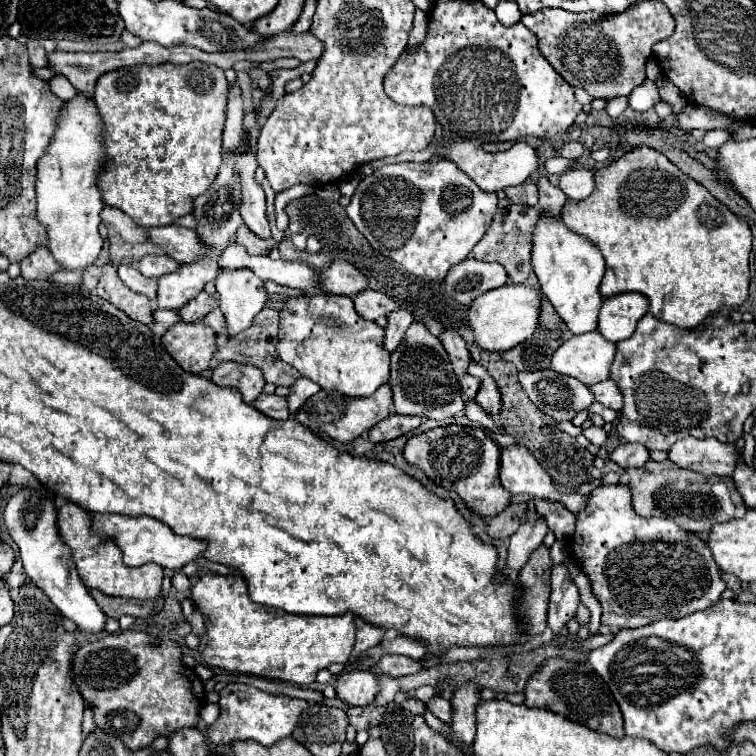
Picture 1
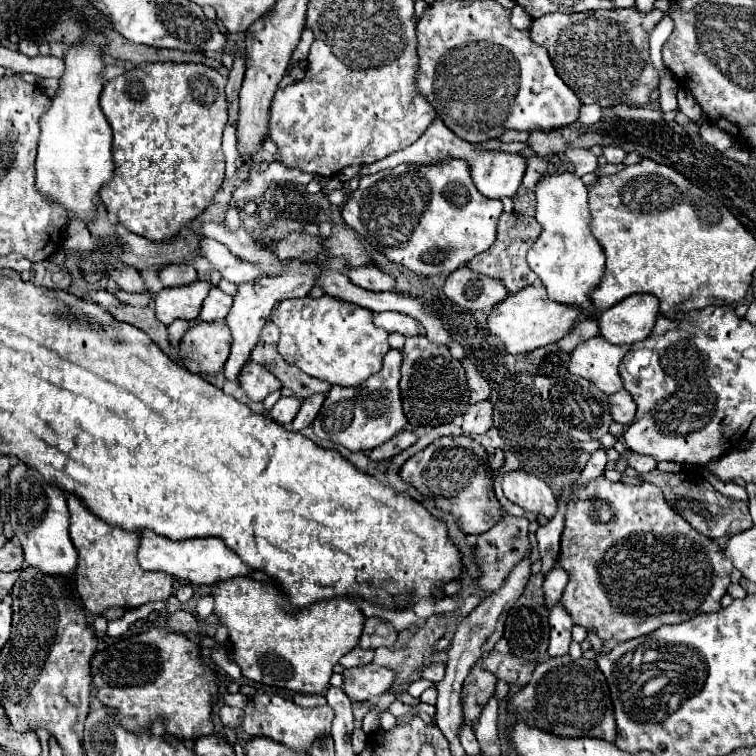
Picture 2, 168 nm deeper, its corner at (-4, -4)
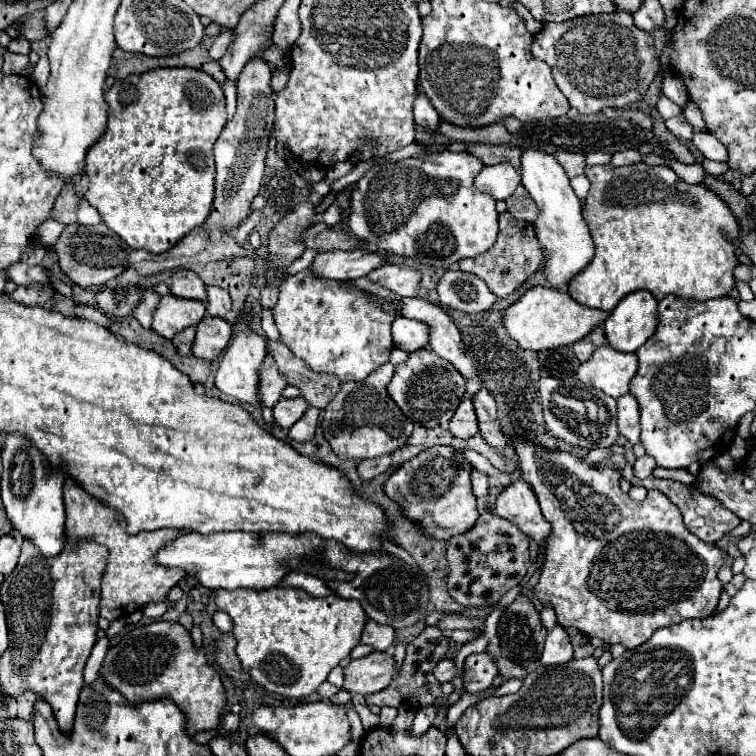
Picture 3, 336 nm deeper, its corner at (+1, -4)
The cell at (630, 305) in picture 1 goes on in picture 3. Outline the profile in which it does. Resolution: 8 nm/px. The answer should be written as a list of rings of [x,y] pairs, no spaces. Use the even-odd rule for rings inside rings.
[[[637,290],[625,296],[603,324],[609,346],[621,352],[635,352],[655,334],[657,314],[657,300],[651,292]]]

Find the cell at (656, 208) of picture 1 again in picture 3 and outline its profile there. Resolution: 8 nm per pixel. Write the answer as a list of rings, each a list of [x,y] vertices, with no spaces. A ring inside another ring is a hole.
[[[643,162],[621,168],[611,164],[587,166],[585,176],[591,182],[591,190],[583,206],[583,218],[595,244],[595,256],[583,272],[569,280],[567,292],[573,300],[589,308],[611,312],[627,294],[637,290],[649,290],[657,300],[663,300],[667,294],[711,300],[731,292],[735,286],[733,270],[739,262],[735,246],[721,236],[721,230],[737,232],[739,224],[727,202],[723,202],[717,194],[705,186],[691,186],[683,182],[667,166],[649,166]]]

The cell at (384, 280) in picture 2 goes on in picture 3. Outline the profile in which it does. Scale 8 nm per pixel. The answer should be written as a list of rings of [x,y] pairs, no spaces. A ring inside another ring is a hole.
[[[387,264],[369,274],[369,278],[391,292],[403,296],[403,298],[417,298],[421,288],[421,272],[409,266],[399,264]]]

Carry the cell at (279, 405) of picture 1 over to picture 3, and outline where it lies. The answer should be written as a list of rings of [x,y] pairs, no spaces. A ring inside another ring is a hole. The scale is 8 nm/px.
[[[299,396],[299,398],[291,398],[291,400],[281,398],[281,400],[273,406],[275,424],[281,426],[283,430],[287,430],[287,428],[291,428],[291,426],[305,414],[307,408],[309,408],[309,404],[307,404],[307,400],[301,398],[301,396]]]

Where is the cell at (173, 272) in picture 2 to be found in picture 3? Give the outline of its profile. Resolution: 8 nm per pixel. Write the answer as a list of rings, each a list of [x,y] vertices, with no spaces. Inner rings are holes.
[[[181,270],[177,274],[173,274],[173,278],[169,280],[171,292],[179,298],[187,298],[187,300],[201,300],[207,302],[207,292],[205,292],[205,284],[203,280],[189,270]]]

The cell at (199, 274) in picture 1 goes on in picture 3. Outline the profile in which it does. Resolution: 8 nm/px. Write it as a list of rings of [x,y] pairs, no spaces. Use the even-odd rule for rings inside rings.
[[[163,296],[155,316],[153,316],[153,330],[167,340],[173,340],[175,334],[189,326],[197,326],[205,316],[205,304],[199,300],[181,300],[177,296]]]

